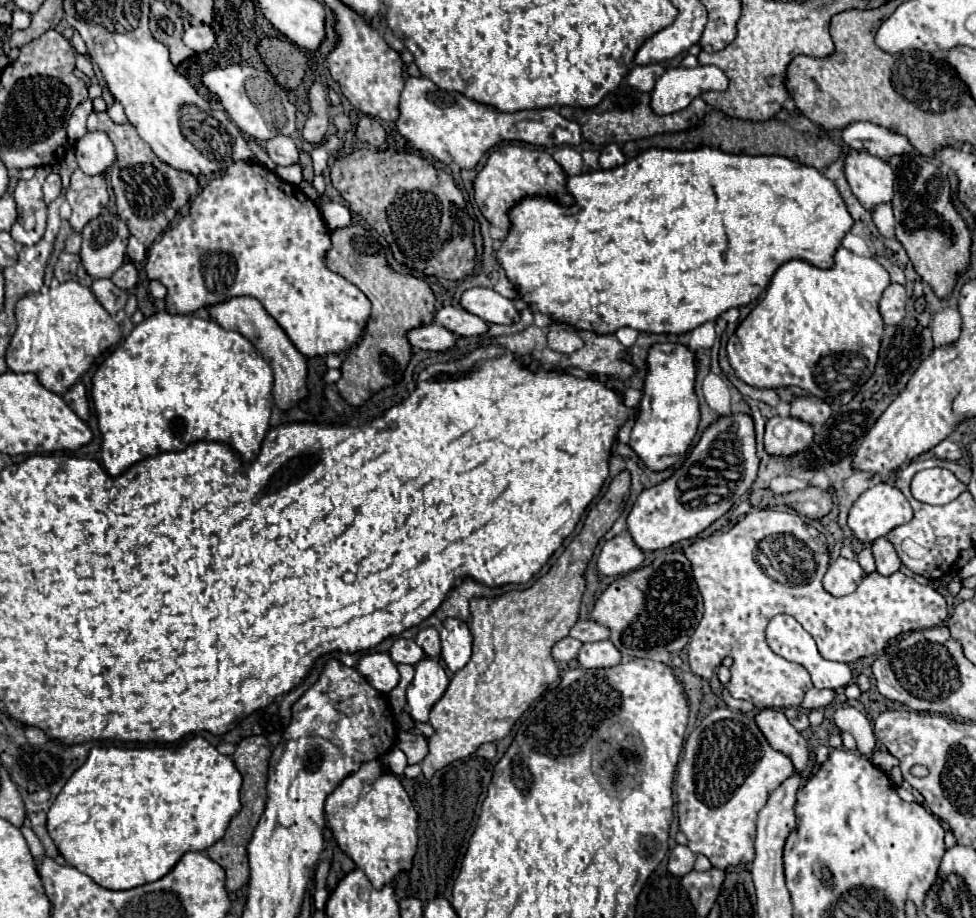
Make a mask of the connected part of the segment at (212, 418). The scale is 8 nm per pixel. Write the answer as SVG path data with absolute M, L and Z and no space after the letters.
M158 310L130 332L92 378L92 402L102 432L104 470L110 476L120 476L126 468L144 458L184 450L198 440L222 442L242 456L244 464L254 462L268 432L272 380L272 368L242 334L224 330L220 324L192 314L180 316Z

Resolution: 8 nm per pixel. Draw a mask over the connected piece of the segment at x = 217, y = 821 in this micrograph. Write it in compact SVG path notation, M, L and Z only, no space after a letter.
M192 736L190 740L186 740L180 746L166 746L166 748L92 748L88 760L84 762L82 768L78 768L72 778L66 782L66 786L62 788L62 792L58 794L58 798L54 800L50 812L48 812L48 832L52 836L52 840L56 842L60 854L66 858L66 862L70 866L74 866L76 870L88 874L96 884L100 884L102 888L108 890L130 890L148 882L156 882L162 876L166 876L176 862L188 852L204 852L206 848L210 848L214 842L218 842L230 820L240 812L240 786L242 786L242 776L234 766L234 760L230 756L224 756L216 750L216 746L212 746L208 740L204 740L202 736Z

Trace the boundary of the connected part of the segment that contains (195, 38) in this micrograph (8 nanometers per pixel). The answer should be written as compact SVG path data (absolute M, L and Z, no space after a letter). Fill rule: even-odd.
M198 24L198 26L190 26L186 32L184 32L184 44L188 48L192 48L194 52L206 52L214 46L216 38L214 38L214 32L208 24Z

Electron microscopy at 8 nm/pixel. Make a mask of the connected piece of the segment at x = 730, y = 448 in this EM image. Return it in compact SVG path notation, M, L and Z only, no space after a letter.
M746 414L718 416L702 432L700 442L684 458L684 464L678 466L678 470L668 480L640 492L638 500L632 506L632 512L628 514L628 530L634 542L644 552L648 552L658 548L668 548L674 542L700 534L714 520L724 516L732 508L732 504L752 486L752 482L756 480L756 472L758 472L758 456L756 456L756 440L754 440L754 422L750 420L750 416Z

